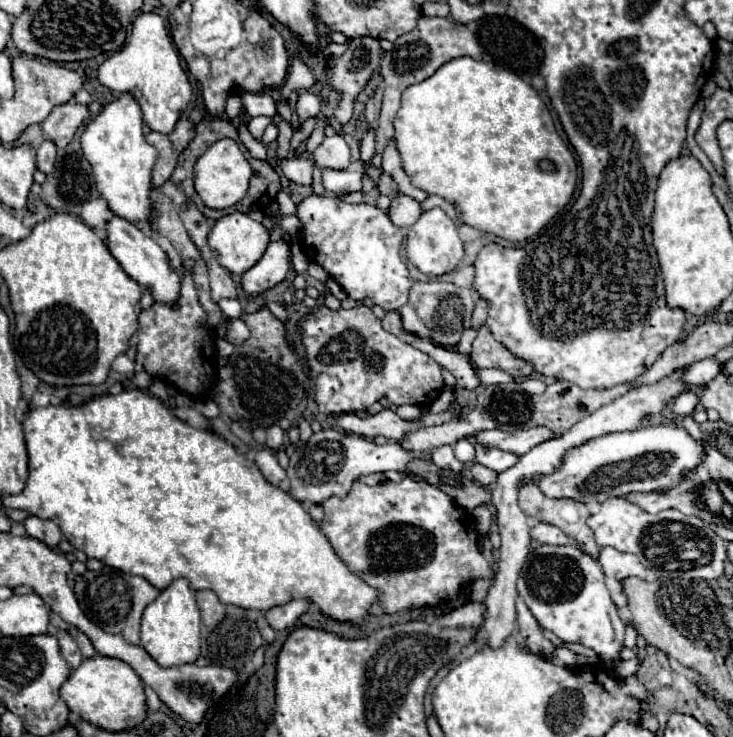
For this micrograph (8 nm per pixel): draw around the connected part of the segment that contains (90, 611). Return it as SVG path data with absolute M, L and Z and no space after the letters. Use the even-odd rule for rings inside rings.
M110 566L100 570L86 570L74 584L74 592L82 612L110 634L122 634L130 644L140 644L140 618L144 608L160 594L158 588L148 584L140 576L130 576Z

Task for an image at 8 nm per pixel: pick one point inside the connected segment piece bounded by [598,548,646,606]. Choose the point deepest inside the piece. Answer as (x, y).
(616, 565)

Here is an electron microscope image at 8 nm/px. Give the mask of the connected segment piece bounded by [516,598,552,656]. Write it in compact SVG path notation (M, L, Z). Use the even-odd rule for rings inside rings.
M522 598L516 600L516 610L518 610L518 628L520 628L520 634L524 636L528 648L534 652L534 654L546 654L546 650L552 650L552 644L544 638L544 630L538 626L536 618L530 614L528 606L524 604Z

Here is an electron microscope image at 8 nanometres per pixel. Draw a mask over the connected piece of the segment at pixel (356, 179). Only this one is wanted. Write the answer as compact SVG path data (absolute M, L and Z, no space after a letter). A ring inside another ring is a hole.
M322 170L322 186L328 194L344 196L362 190L362 172L350 170Z

